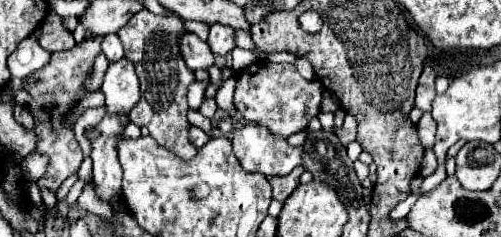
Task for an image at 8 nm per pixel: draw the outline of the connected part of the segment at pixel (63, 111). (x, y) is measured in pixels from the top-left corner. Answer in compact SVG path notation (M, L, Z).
M100 36L88 38L80 46L74 46L72 50L54 52L50 62L44 68L40 68L32 76L28 76L28 82L24 88L32 96L30 102L26 104L26 108L34 116L34 124L36 124L36 128L34 128L34 132L36 132L34 152L48 158L48 170L38 180L38 186L46 186L52 192L56 192L56 188L68 176L76 174L82 160L84 160L82 150L78 146L78 140L72 132L72 124L74 124L74 112L76 112L80 100L86 96L84 84L92 76L94 58L96 58L96 54L100 54L100 40L102 40Z

